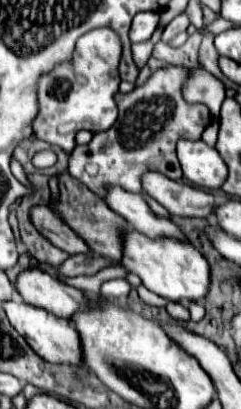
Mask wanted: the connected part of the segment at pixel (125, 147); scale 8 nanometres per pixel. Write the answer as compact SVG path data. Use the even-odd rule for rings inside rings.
M167 66L161 70L155 70L149 80L143 86L137 86L133 92L129 94L121 94L117 92L115 102L119 108L119 118L117 122L105 130L105 132L97 132L93 134L93 140L87 146L75 146L71 156L69 156L69 174L73 178L77 178L79 182L83 182L91 192L97 192L101 198L105 196L105 186L113 184L113 186L121 186L129 192L141 192L141 176L149 170L161 172L167 178L173 180L181 180L181 166L175 154L175 146L179 140L199 140L203 130L211 124L211 112L205 104L189 104L183 100L183 80L187 78L187 70L185 66Z

